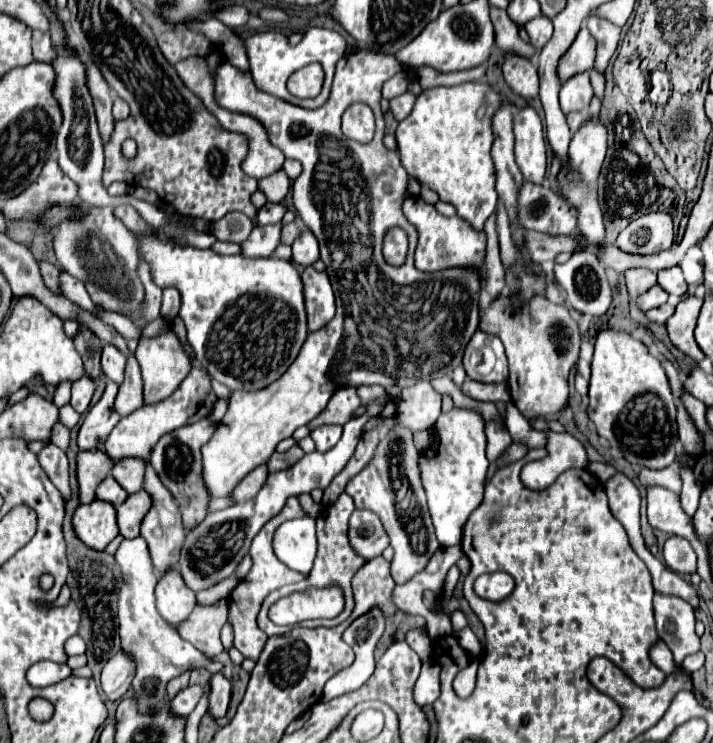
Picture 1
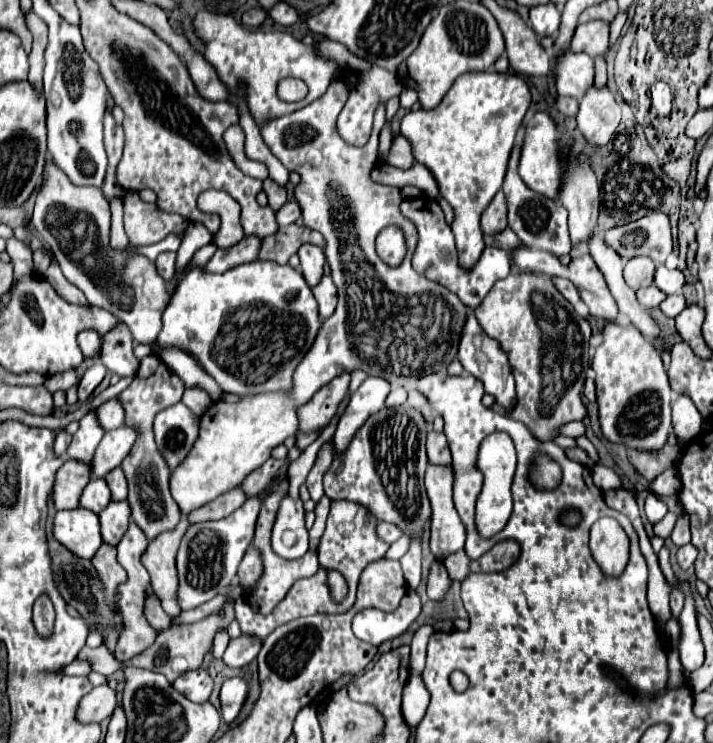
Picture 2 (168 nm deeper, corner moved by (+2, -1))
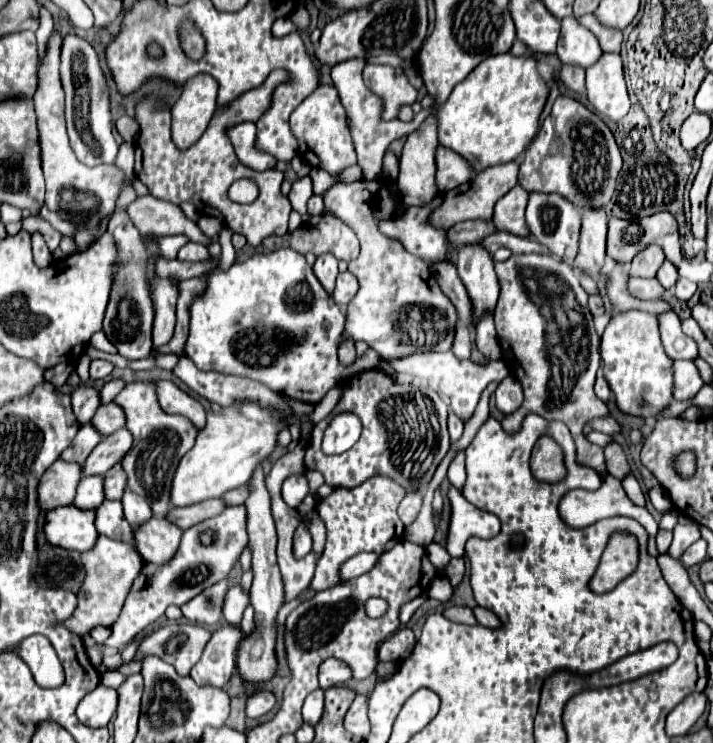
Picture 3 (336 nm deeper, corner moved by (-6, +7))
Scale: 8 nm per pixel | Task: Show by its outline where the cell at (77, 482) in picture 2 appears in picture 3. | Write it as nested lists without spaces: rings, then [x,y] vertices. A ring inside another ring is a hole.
[[[56,460],[40,478],[38,502],[42,510],[52,510],[74,502],[78,482],[82,480],[82,466],[66,460]]]

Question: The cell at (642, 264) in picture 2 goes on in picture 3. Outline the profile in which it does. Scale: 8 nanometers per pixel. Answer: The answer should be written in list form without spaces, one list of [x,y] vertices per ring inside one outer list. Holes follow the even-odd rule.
[[[650,246],[644,248],[642,252],[638,252],[632,260],[630,266],[630,276],[638,276],[638,278],[654,278],[658,268],[664,262],[664,252],[658,246]]]

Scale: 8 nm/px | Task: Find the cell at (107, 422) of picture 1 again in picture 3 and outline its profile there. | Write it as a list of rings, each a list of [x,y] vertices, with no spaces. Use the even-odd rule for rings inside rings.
[[[86,424],[78,430],[74,442],[70,444],[70,448],[66,448],[66,452],[62,452],[60,458],[68,460],[68,462],[82,464],[100,440],[102,440],[102,434],[92,424]]]

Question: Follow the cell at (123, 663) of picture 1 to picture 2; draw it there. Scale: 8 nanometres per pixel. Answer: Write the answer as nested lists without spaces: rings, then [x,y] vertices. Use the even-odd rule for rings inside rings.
[[[104,684],[104,686],[92,688],[82,698],[76,716],[82,724],[92,724],[92,722],[100,724],[104,718],[112,716],[114,706],[116,706],[116,692],[108,684]]]

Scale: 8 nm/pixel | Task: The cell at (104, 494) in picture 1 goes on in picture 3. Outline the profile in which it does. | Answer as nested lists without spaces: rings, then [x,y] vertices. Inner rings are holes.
[[[84,476],[78,484],[74,504],[78,508],[98,508],[104,502],[104,478],[102,476]]]

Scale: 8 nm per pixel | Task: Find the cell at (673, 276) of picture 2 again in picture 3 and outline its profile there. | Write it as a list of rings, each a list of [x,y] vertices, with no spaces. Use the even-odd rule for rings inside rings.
[[[664,260],[664,264],[662,264],[662,268],[658,270],[656,278],[658,278],[658,280],[662,282],[662,286],[668,290],[668,288],[672,288],[672,286],[676,284],[676,280],[678,280],[678,270],[676,270],[676,266],[674,266],[672,262]]]

